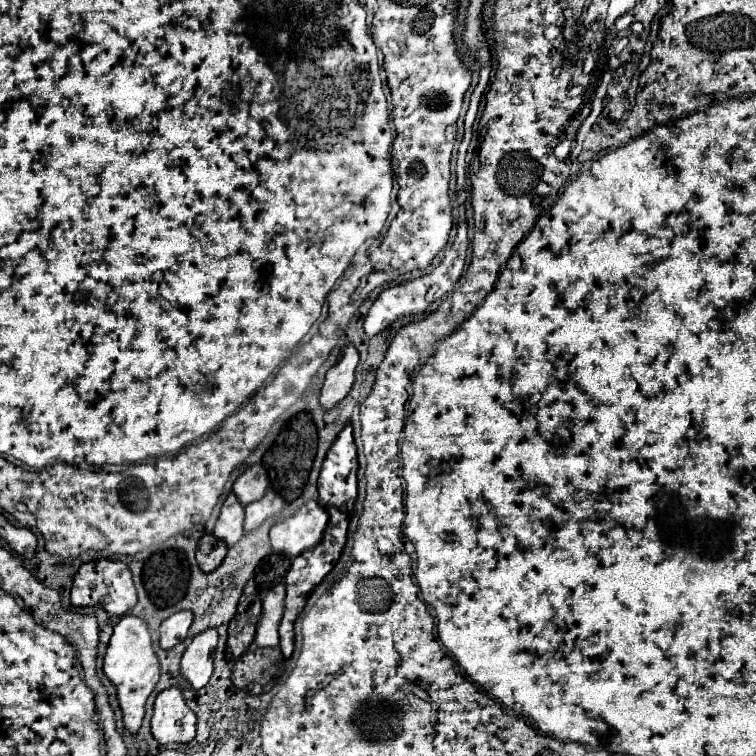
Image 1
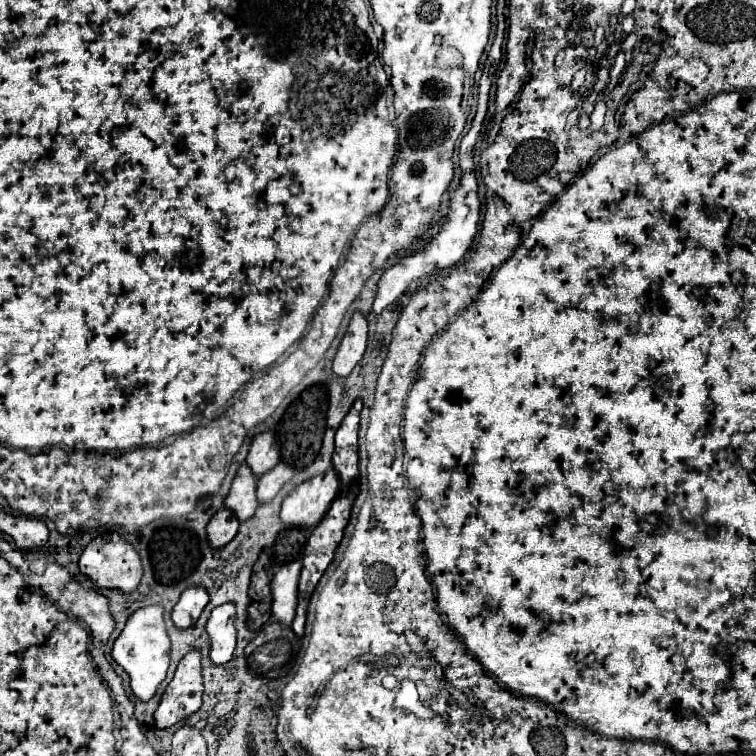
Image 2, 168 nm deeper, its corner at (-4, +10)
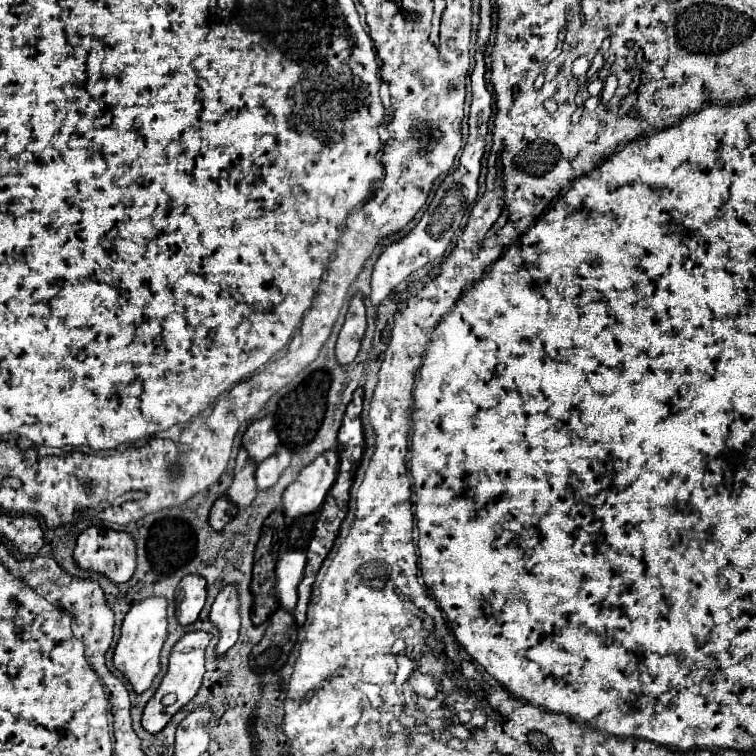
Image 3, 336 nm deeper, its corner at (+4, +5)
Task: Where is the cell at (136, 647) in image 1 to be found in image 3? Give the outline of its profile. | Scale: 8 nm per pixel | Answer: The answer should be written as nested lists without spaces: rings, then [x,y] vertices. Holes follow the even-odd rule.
[[[149,597],[133,605],[123,619],[121,637],[113,651],[113,665],[133,685],[135,693],[143,693],[145,689],[149,689],[153,679],[159,675],[161,671],[159,653],[165,639],[167,639],[167,601],[163,597]]]

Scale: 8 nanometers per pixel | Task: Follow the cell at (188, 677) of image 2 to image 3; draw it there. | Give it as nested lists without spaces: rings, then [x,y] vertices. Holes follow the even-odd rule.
[[[187,633],[185,637],[181,637],[181,641],[173,647],[171,657],[169,657],[169,669],[159,685],[159,689],[155,691],[155,695],[151,697],[151,701],[147,703],[145,711],[143,711],[143,727],[149,733],[159,733],[169,721],[171,717],[181,711],[197,693],[197,689],[201,687],[201,679],[205,673],[205,647],[209,643],[211,635],[207,633]]]

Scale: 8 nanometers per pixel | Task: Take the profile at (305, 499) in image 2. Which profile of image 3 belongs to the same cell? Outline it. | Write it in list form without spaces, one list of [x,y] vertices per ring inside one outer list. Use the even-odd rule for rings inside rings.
[[[323,453],[309,467],[305,467],[283,493],[285,517],[297,519],[315,513],[323,505],[327,491],[337,479],[337,465],[337,453]]]

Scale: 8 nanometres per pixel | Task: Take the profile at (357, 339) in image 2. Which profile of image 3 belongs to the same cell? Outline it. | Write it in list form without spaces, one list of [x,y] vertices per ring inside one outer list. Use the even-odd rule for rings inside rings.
[[[357,293],[351,299],[343,329],[341,329],[337,345],[335,345],[335,357],[339,359],[339,365],[349,365],[355,359],[361,339],[363,339],[363,333],[365,333],[365,327],[367,327],[367,323],[365,323],[363,295]]]

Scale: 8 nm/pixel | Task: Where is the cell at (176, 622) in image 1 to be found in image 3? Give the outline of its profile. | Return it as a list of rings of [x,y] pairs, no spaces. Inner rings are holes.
[[[187,575],[181,579],[177,591],[175,591],[175,603],[177,611],[175,617],[181,625],[191,625],[197,621],[203,605],[205,605],[205,581],[199,575]]]

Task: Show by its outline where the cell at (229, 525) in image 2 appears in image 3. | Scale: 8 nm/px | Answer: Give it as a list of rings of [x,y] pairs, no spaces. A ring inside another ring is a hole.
[[[219,497],[213,507],[211,507],[211,513],[209,513],[209,525],[215,529],[215,531],[221,531],[227,523],[233,521],[233,517],[237,515],[237,507],[233,503],[227,501],[227,497]]]

